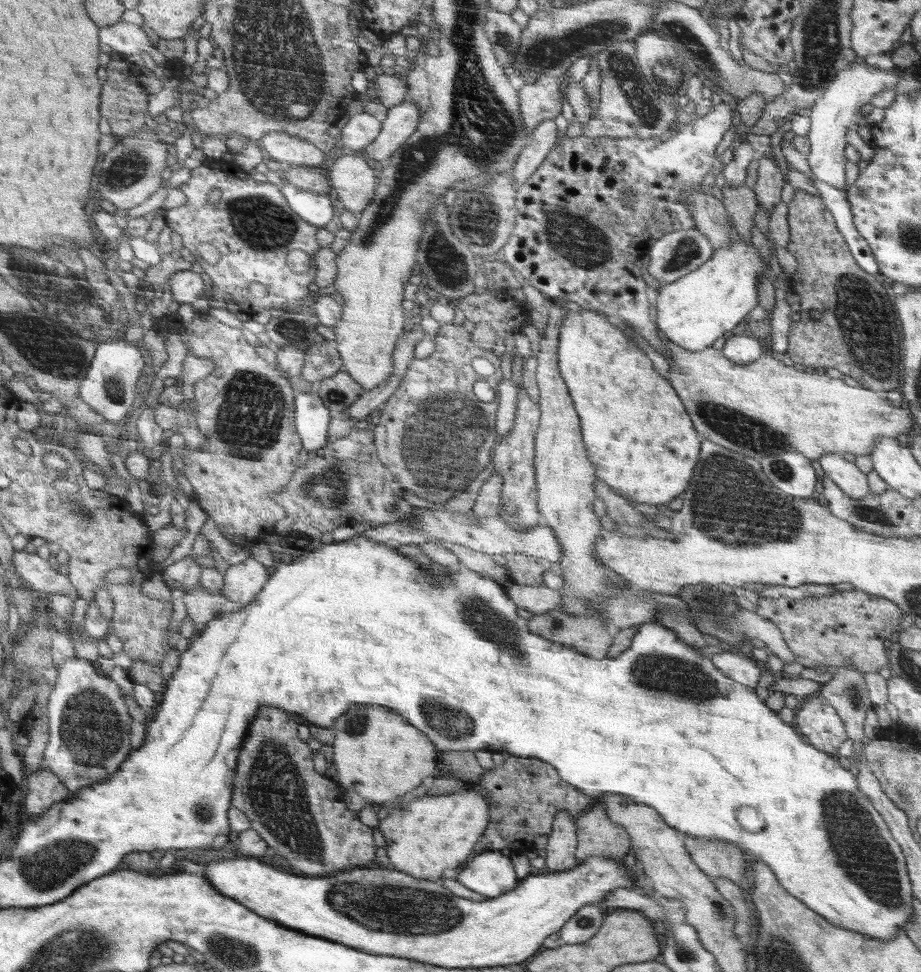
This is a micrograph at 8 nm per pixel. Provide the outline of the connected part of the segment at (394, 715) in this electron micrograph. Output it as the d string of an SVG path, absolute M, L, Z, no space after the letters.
M357 704L338 718L333 728L335 734L332 745L333 760L338 768L338 782L347 791L354 791L374 805L382 806L384 802L394 801L412 788L417 789L424 778L432 776L436 768L433 742L430 742L420 729L410 726L404 719L400 713L394 712L391 708L375 704Z

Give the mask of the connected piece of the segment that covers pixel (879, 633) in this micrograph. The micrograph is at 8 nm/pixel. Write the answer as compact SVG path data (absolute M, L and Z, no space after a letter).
M860 589L850 592L836 591L830 596L808 597L804 599L761 599L756 614L770 620L780 631L788 648L794 653L794 661L811 669L840 667L844 663L854 665L860 672L876 673L889 666L884 641L896 631L901 631L900 623L905 614L894 602L886 598L870 595Z

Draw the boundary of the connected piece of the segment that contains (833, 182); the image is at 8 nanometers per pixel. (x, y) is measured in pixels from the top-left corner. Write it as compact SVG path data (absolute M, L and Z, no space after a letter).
M853 63L839 72L832 84L824 91L824 96L816 101L810 108L811 127L807 135L810 139L810 154L807 159L810 169L815 178L826 182L826 184L845 191L846 174L844 174L844 148L846 148L846 132L850 126L858 124L863 116L860 116L860 106L870 104L874 95L886 89L895 89L899 81L899 70L903 69L898 66L892 67L889 71L871 67L866 63Z

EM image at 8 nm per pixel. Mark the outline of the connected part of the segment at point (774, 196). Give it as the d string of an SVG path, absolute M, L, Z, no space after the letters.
M772 150L769 156L757 157L760 166L758 168L758 182L754 184L753 192L759 205L772 212L775 204L781 201L780 193L782 193L785 180L778 165L772 161L775 158Z

